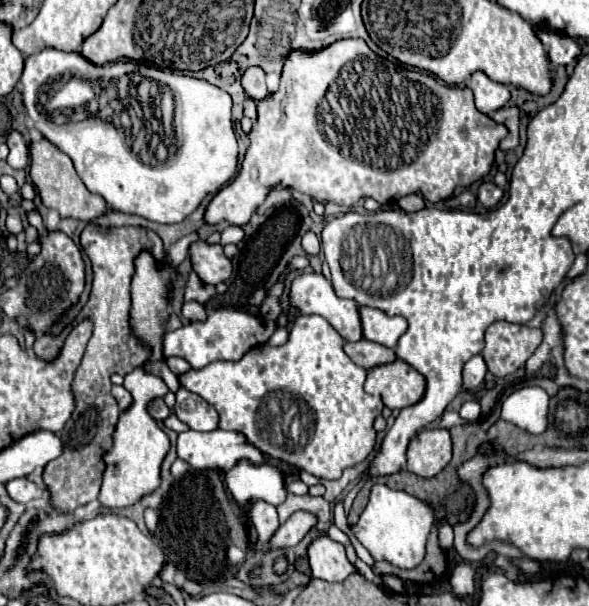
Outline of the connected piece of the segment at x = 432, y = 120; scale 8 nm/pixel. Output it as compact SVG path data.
M361 39L337 41L329 49L321 51L321 53L313 53L313 55L303 55L299 51L293 51L285 61L279 91L275 95L269 95L265 101L257 103L257 107L259 107L259 119L253 125L253 131L249 133L251 145L243 157L241 169L239 169L237 177L229 185L225 185L207 205L207 209L205 209L205 223L207 225L217 225L221 221L229 221L229 223L237 223L243 227L245 223L249 223L249 219L257 211L257 207L265 201L265 195L275 187L277 189L293 187L305 195L311 195L313 199L317 199L321 203L323 201L335 201L335 203L345 205L345 207L355 205L363 197L373 197L377 203L383 205L383 203L389 203L389 199L397 201L397 199L411 195L411 193L421 193L427 201L437 203L437 201L449 199L457 187L471 187L475 181L483 179L491 171L499 141L507 135L505 125L495 123L489 115L479 113L479 109L475 109L473 93L469 87L447 87L447 85L441 85L435 77L431 77L427 73L409 71L409 67L403 67L389 57L379 57Z

